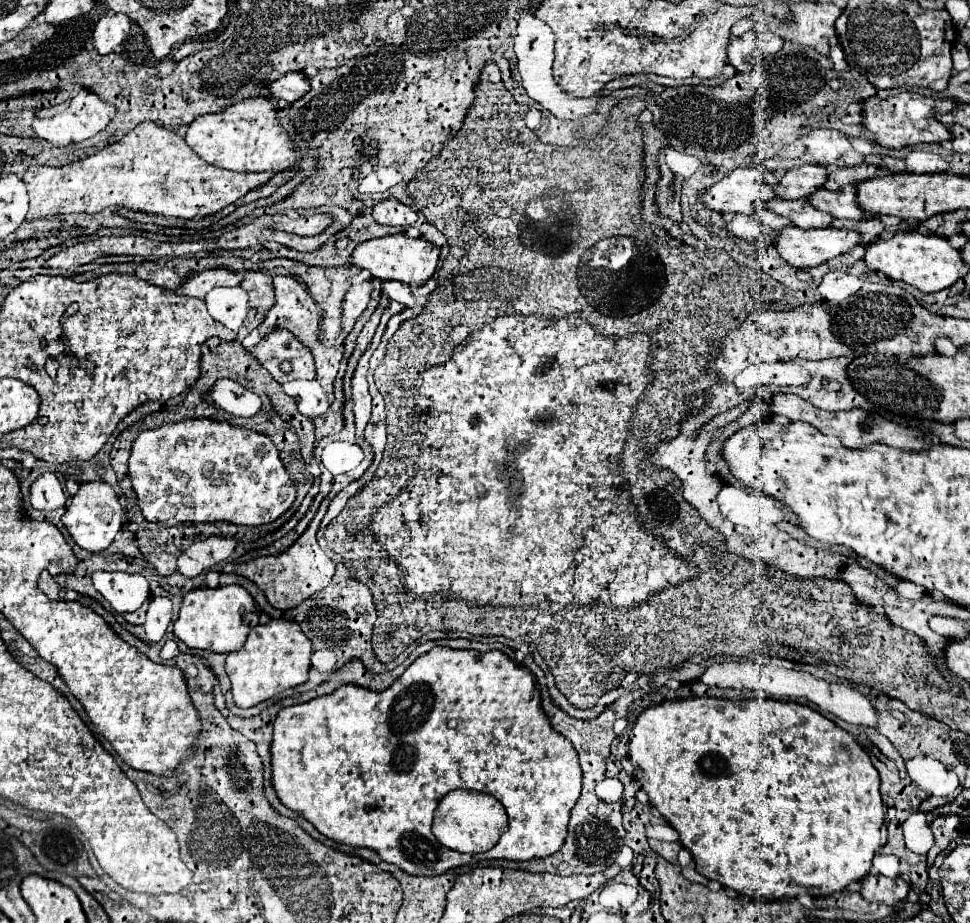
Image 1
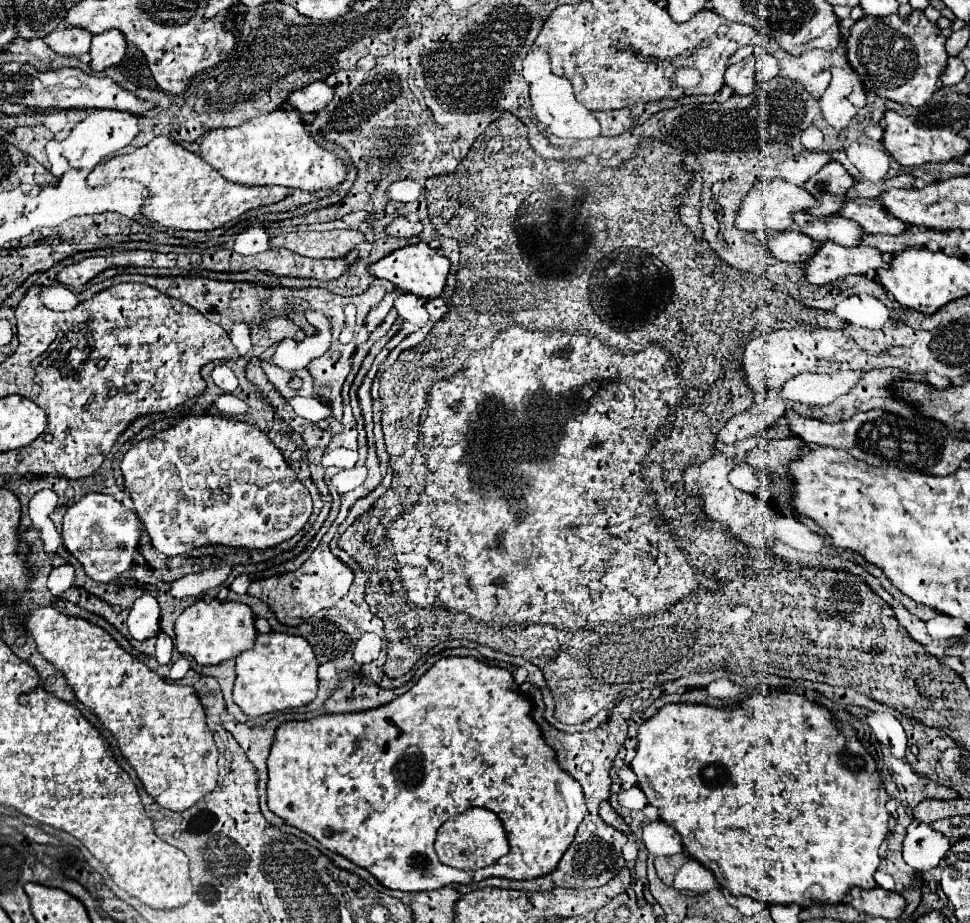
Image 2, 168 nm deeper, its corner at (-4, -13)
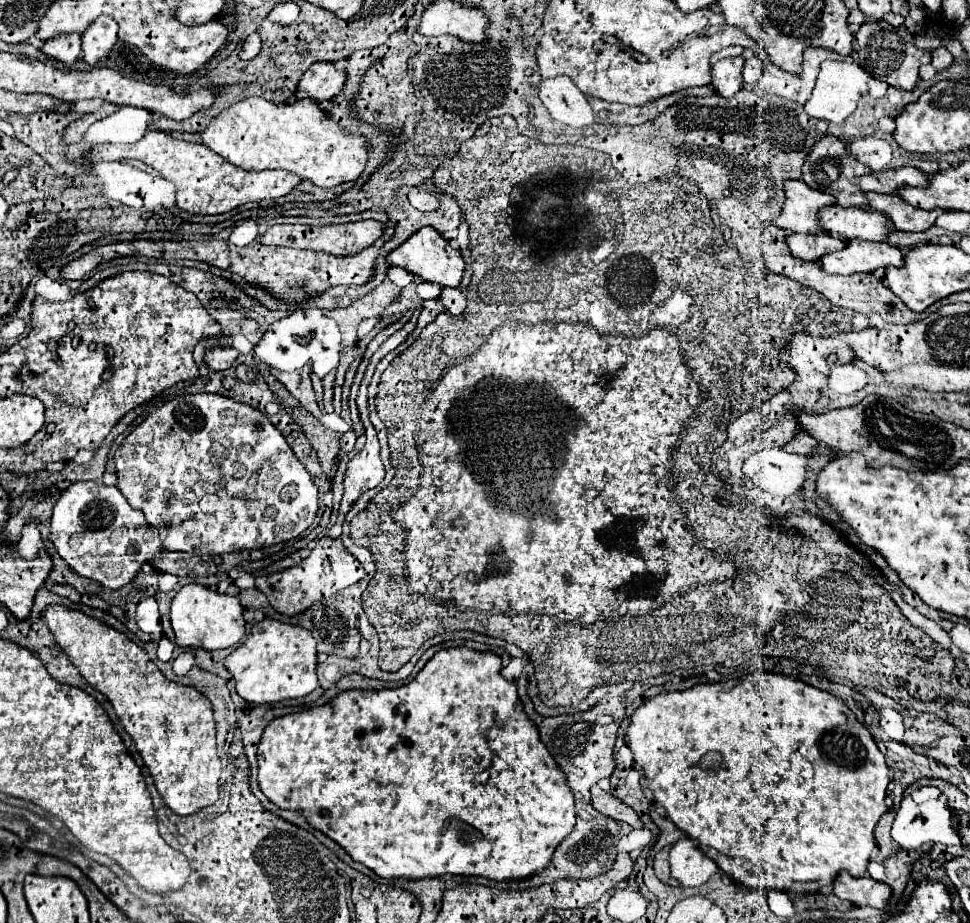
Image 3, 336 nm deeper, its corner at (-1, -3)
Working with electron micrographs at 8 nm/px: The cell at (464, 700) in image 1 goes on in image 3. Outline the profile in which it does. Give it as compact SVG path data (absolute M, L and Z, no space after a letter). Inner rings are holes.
M447 648L437 652L425 668L405 686L393 690L347 690L339 692L325 706L315 706L297 714L287 714L271 720L257 750L259 760L259 788L279 808L299 812L315 830L335 840L355 862L365 864L381 878L407 878L421 880L443 874L459 876L483 876L489 880L511 880L527 878L549 866L549 860L561 840L575 826L575 798L567 788L565 774L541 744L537 726L527 718L523 704L517 696L515 682L501 676L501 658L493 652L477 652L471 648ZM461 824L471 826L479 836L471 842L465 840Z

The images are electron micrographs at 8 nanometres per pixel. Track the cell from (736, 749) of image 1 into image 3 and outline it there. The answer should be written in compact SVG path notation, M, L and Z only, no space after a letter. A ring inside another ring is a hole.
M754 671L733 684L697 684L689 690L663 692L649 698L633 712L627 728L627 746L635 756L635 770L641 774L641 786L653 792L653 800L665 808L667 818L671 818L679 830L693 838L699 848L709 854L711 860L715 860L717 866L735 882L759 890L817 892L821 886L829 886L841 870L847 870L851 876L867 876L867 864L875 848L873 828L887 812L883 800L891 778L887 760L873 742L873 736L841 698L791 676Z

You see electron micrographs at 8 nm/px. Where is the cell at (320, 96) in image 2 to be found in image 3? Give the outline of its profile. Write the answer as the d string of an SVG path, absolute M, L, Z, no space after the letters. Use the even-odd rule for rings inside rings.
M315 62L301 78L299 90L323 102L335 98L347 82L347 72L337 70L333 62Z

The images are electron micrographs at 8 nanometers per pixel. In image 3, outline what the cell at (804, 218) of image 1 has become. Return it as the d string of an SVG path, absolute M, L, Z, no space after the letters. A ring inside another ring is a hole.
M829 206L819 212L819 222L825 232L843 240L859 238L869 242L885 242L885 238L893 232L889 218L871 208Z

